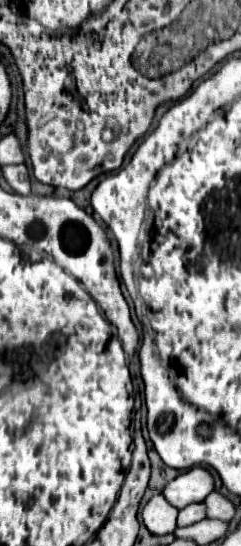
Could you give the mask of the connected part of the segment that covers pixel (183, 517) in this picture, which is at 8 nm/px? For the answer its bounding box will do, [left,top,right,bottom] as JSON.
[178,504,206,526]

